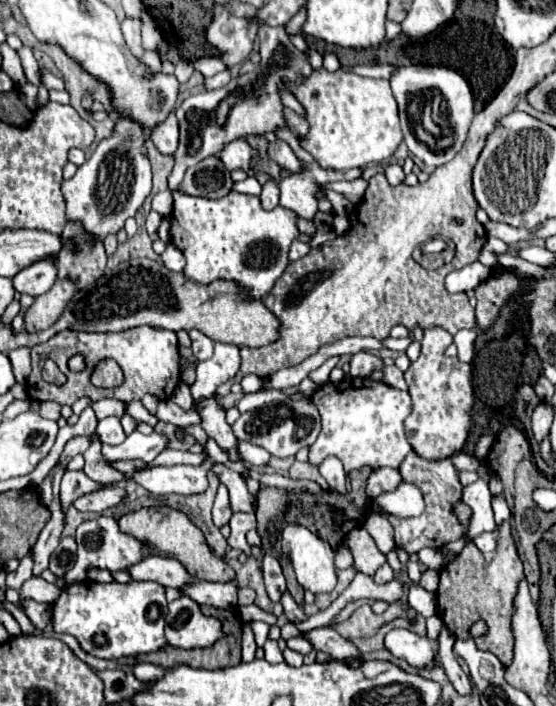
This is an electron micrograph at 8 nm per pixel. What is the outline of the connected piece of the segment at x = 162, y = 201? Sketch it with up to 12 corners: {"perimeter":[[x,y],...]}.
{"perimeter":[[170,191],[154,195],[152,209],[168,217],[172,211]]}

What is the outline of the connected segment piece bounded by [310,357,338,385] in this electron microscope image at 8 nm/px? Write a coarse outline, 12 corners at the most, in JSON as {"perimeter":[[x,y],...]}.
{"perimeter":[[328,359],[316,371],[310,373],[314,383],[326,383],[332,367],[338,363]]}

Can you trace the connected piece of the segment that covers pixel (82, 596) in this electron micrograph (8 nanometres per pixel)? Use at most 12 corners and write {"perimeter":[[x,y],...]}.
{"perimeter":[[154,581],[64,585],[52,627],[100,659],[166,645]]}

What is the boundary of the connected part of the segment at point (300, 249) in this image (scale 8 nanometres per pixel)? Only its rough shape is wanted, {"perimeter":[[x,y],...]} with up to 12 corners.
{"perimeter":[[298,239],[290,247],[288,259],[304,257],[310,251],[308,243]]}

